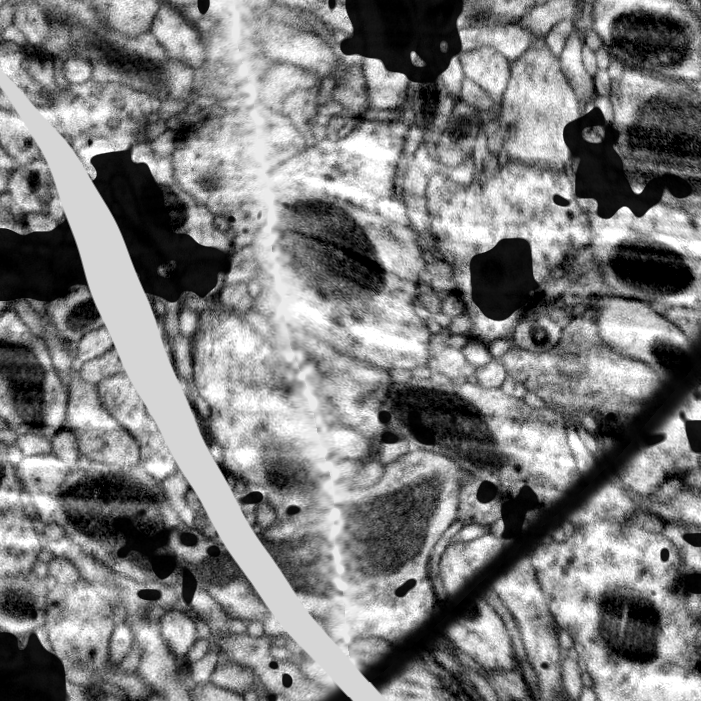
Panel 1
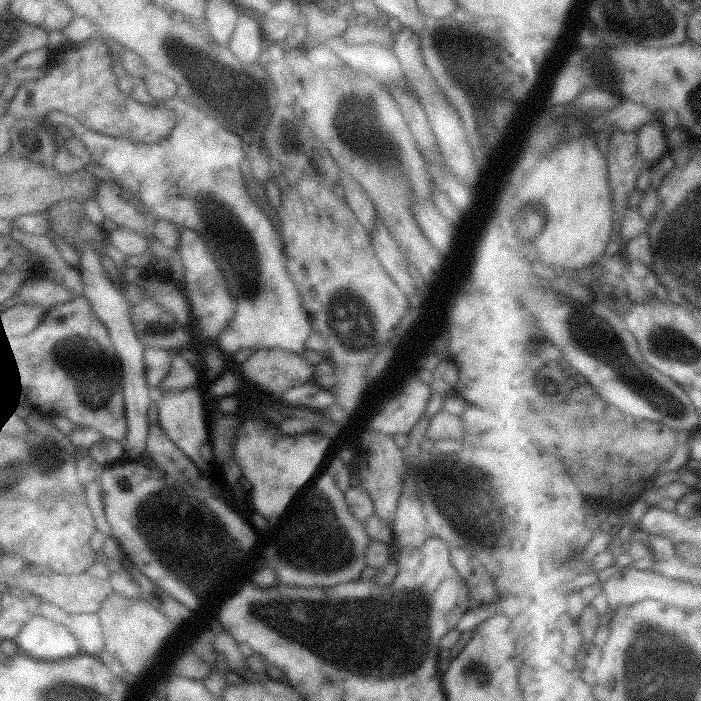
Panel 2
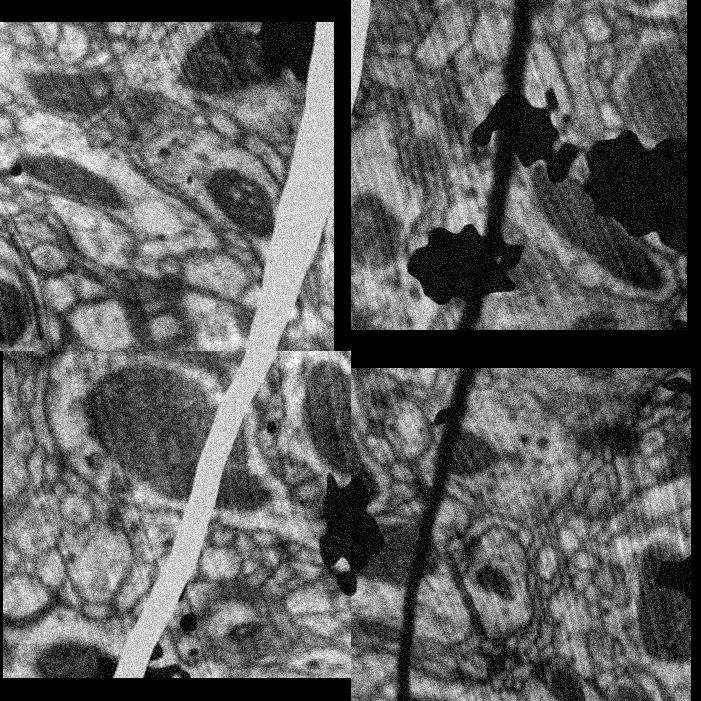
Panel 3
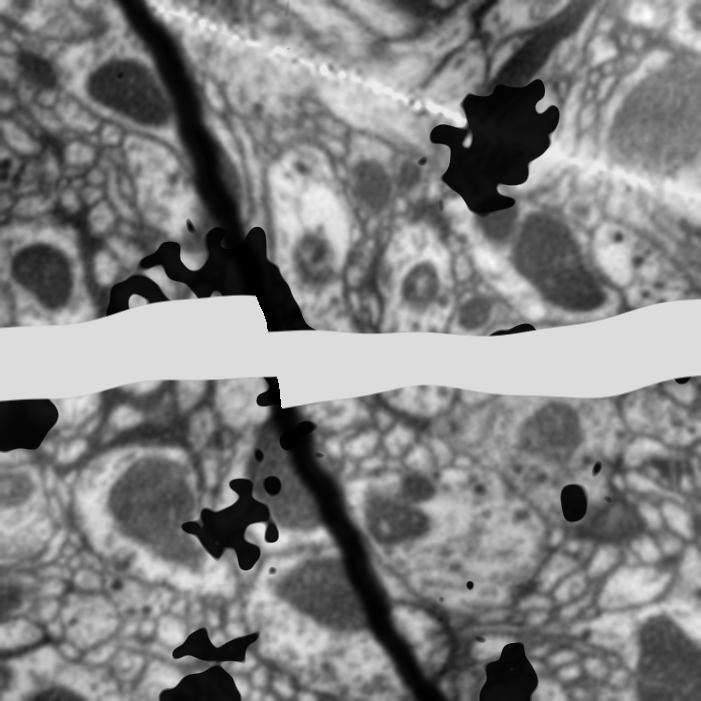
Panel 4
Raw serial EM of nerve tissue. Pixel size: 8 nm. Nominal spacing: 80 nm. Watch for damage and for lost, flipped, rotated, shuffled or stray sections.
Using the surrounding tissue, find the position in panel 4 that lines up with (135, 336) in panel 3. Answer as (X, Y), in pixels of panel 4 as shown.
(167, 386)

